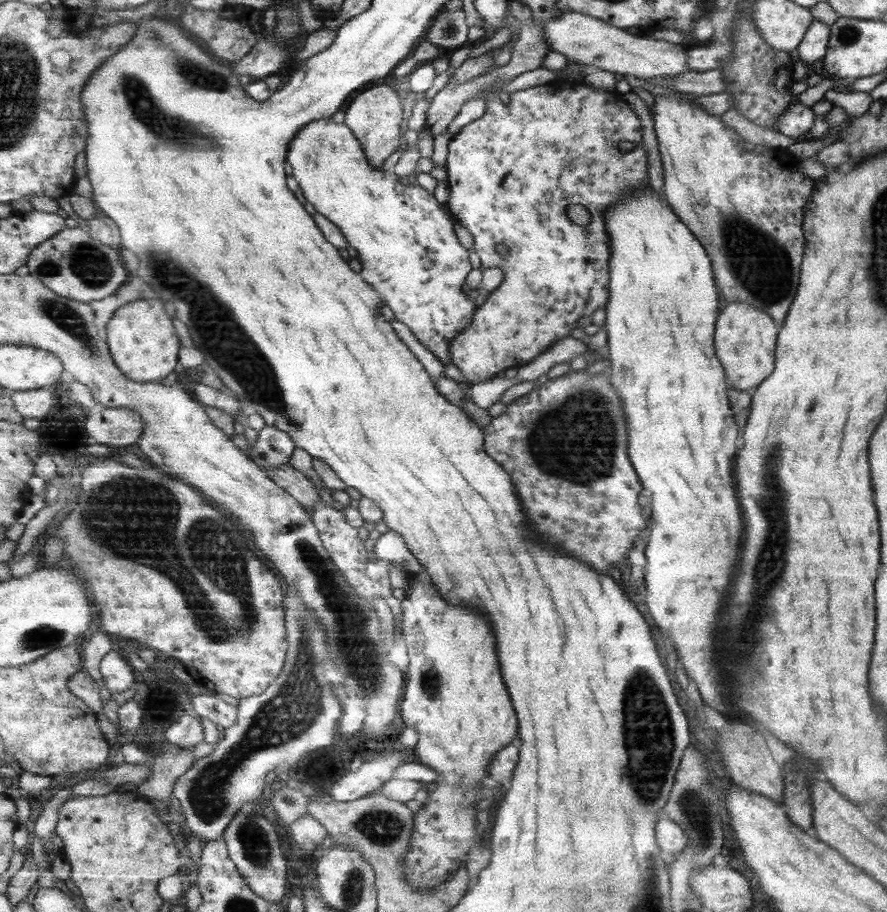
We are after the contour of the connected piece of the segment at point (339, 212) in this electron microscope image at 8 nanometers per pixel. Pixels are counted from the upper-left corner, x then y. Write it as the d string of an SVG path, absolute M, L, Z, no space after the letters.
M323 118L321 121L314 121L309 123L297 133L297 136L291 141L288 152L288 164L290 172L299 180L303 194L309 198L309 202L320 212L321 215L333 221L346 236L350 246L352 246L358 253L358 258L362 264L361 274L364 275L365 282L369 282L371 286L384 299L387 313L390 317L403 322L412 331L414 336L437 358L440 362L452 362L452 354L450 353L451 341L459 334L461 334L469 325L475 316L478 306L475 305L475 300L469 298L461 288L465 286L468 280L468 274L474 269L470 262L470 250L461 246L457 232L455 232L455 219L450 217L449 211L442 202L437 200L437 197L432 192L429 192L425 187L419 186L419 183L414 182L410 184L401 184L399 177L394 173L388 174L381 169L376 169L372 163L369 162L367 155L364 153L364 147L359 142L354 132L349 129L344 123L335 124L329 119Z

